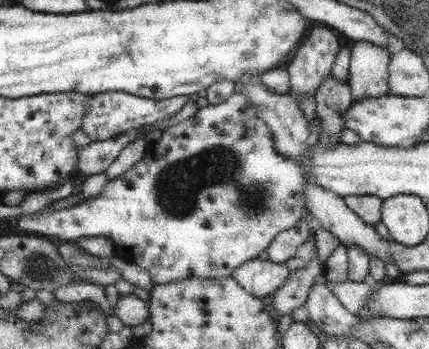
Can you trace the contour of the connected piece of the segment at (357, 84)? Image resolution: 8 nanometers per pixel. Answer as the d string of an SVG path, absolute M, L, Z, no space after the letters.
M360 40L351 44L351 62L347 84L351 87L353 101L390 95L389 61L390 53L386 48L371 44L368 40Z

